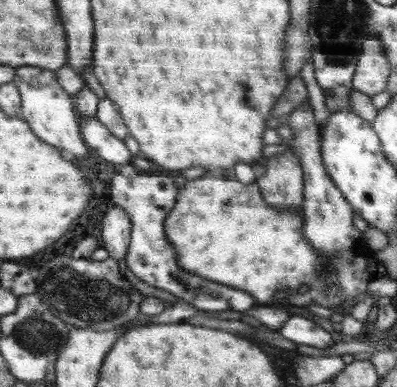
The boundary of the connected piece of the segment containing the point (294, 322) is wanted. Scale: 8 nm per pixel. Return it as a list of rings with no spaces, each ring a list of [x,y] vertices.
[[[297,314],[290,316],[278,332],[296,344],[311,345],[320,349],[331,347],[335,343],[330,333],[314,321]]]

